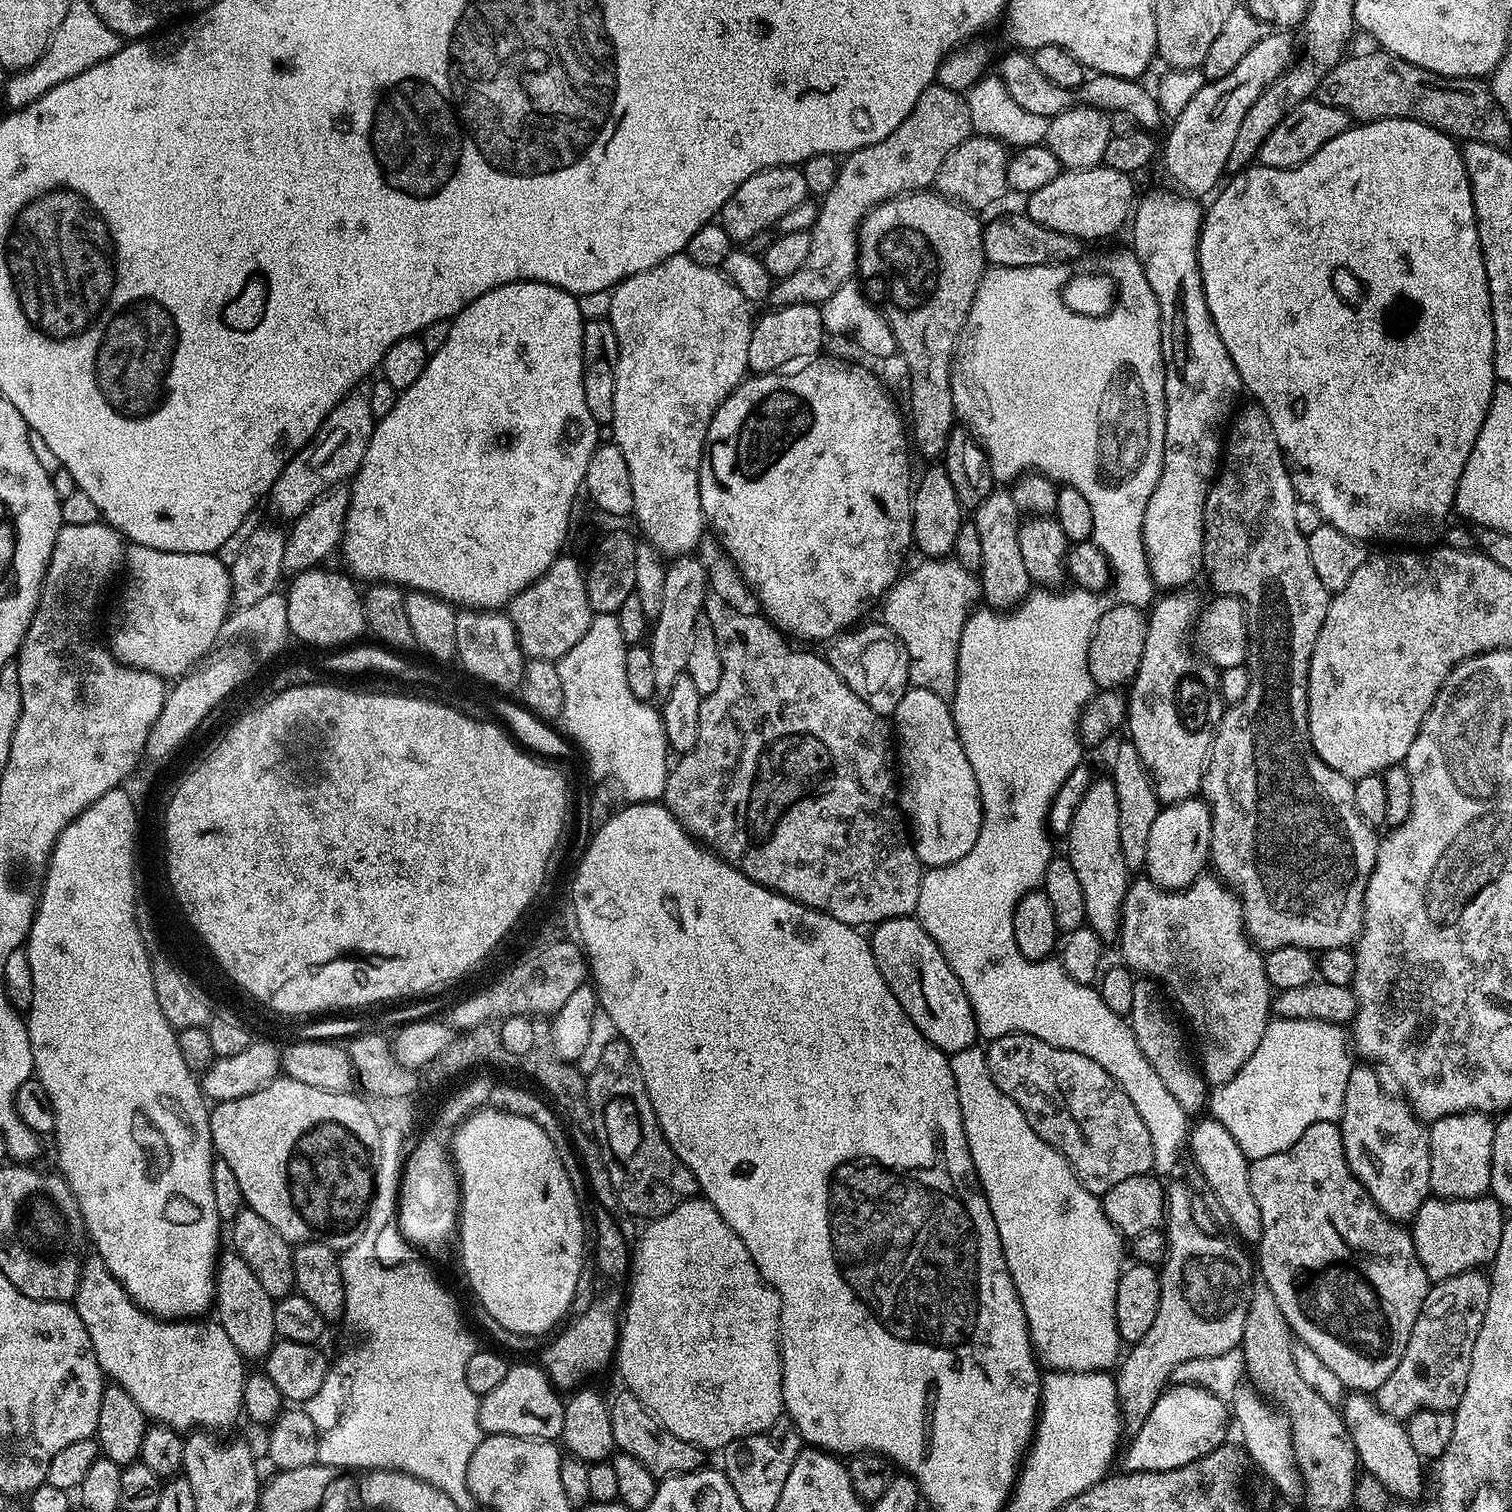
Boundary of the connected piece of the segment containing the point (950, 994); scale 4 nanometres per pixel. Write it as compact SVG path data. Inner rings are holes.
M895 916L882 920L871 929L870 943L874 962L886 986L890 986L902 1010L906 1010L910 1022L918 1026L920 1033L935 1048L951 1054L971 1048L977 1043L978 1033L970 998L966 998L962 982L958 982L942 950L934 942L934 938L926 934L919 920L912 916Z

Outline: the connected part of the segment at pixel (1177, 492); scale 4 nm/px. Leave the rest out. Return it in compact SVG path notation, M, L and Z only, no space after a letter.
M1171 191L1148 192L1141 200L1139 197L1130 216L1131 251L1140 261L1146 282L1150 282L1150 290L1154 290L1154 298L1158 298L1162 338L1160 349L1164 352L1166 374L1166 438L1162 474L1158 478L1158 486L1153 487L1154 494L1150 494L1150 502L1146 502L1146 514L1142 522L1142 538L1152 582L1160 590L1175 590L1191 585L1192 579L1201 575L1204 566L1206 498L1222 460L1221 437L1225 435L1226 425L1237 407L1236 399L1240 392L1242 396L1240 375L1226 346L1222 346L1222 338L1218 338L1218 330L1210 318L1204 297L1198 262L1202 208L1196 205L1199 203L1195 199L1185 198L1179 191Z

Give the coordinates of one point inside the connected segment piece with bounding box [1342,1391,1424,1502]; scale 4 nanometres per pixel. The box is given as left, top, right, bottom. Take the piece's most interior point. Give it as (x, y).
(1383, 1450)

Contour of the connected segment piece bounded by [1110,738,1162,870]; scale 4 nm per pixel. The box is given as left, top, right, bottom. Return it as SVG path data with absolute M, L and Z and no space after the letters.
M1124 738L1117 746L1116 753L1112 756L1110 779L1118 798L1118 838L1122 842L1122 858L1129 870L1143 869L1150 826L1154 823L1154 818L1158 818L1162 805L1156 797L1148 768L1142 762L1131 739Z

